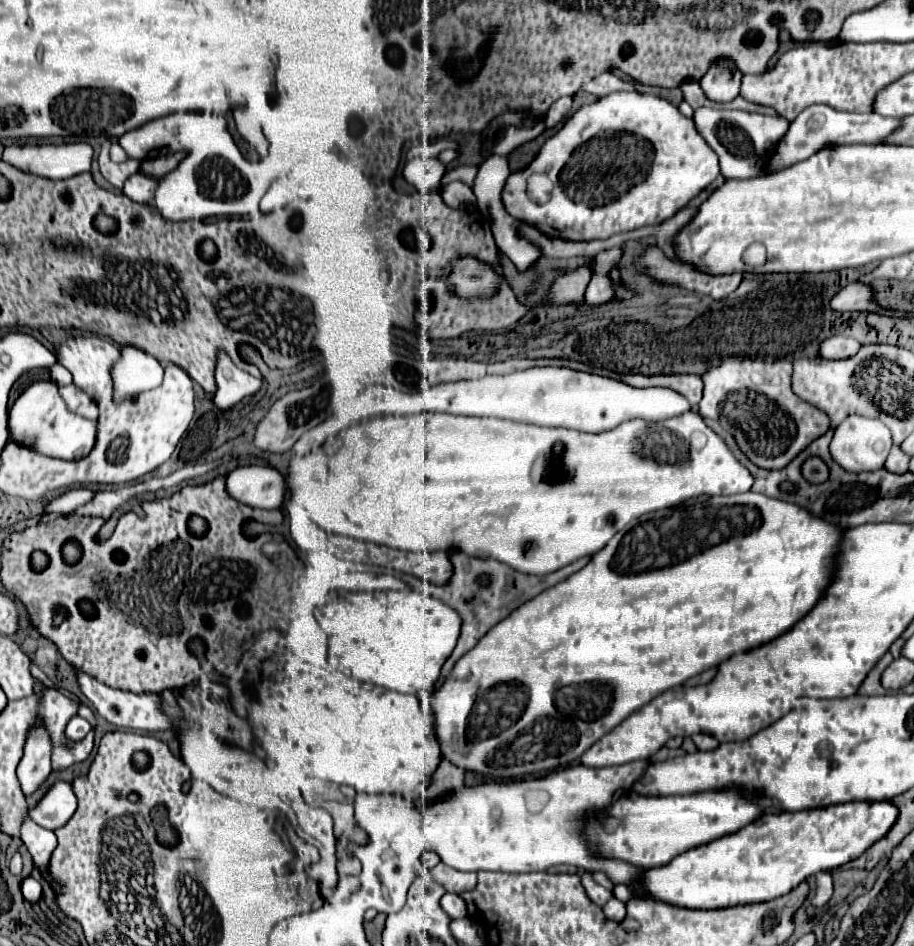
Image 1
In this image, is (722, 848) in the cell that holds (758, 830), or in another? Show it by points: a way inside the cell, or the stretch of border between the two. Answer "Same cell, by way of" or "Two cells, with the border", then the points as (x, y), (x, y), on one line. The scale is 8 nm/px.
Same cell, by way of (723, 845)

